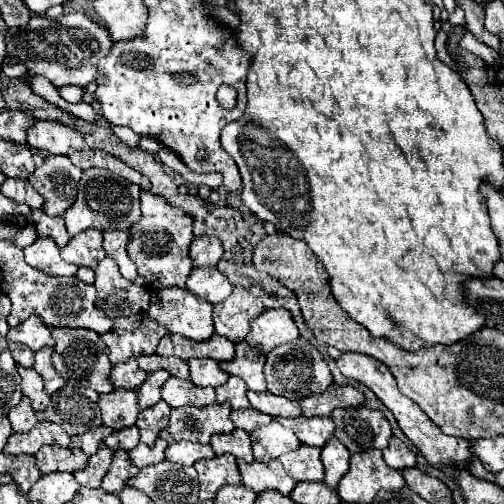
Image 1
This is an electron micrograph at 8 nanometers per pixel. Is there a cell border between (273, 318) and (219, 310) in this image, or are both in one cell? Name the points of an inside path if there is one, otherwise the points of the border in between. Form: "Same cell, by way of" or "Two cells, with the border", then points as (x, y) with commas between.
Two cells, with the border (246, 340), (251, 332), (250, 322), (259, 317), (266, 309)

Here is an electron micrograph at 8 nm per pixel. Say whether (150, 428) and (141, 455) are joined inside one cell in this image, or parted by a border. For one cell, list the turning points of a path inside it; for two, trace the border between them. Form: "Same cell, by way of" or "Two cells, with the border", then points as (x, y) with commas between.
Two cells, with the border (140, 442), (145, 443), (145, 445), (153, 446), (155, 444), (155, 441), (161, 436)

